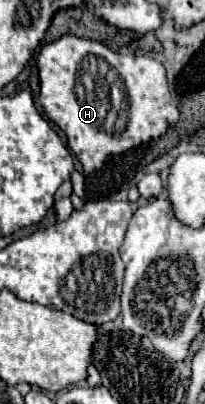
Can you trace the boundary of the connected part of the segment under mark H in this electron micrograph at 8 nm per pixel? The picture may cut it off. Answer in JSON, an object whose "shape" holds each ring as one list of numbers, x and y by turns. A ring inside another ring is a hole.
{"shape":[[62,36,60,40,42,46,38,54,40,68,40,104,46,116,58,124,68,136,68,146,84,164,84,174,98,170,112,154,122,154,142,142,150,142,164,134,170,124,178,122,178,104,170,96,164,66,150,56,124,56,102,42,84,40,78,36]]}

